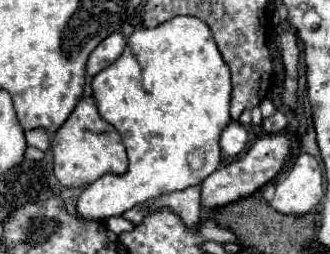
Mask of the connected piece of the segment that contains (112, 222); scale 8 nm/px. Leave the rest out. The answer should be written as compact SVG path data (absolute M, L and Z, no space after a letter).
M110 217L108 221L106 221L106 225L108 225L108 229L110 231L114 231L116 235L120 235L120 233L124 233L124 231L132 231L136 225L132 225L128 219L124 219L124 217Z

